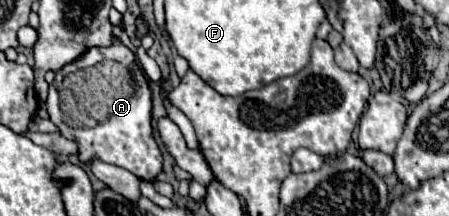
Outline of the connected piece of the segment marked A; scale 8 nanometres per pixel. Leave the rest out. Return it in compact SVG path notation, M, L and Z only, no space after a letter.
M114 40L114 44L104 50L88 50L88 54L80 58L80 62L72 62L72 66L64 66L64 70L58 70L54 82L50 84L46 106L50 120L58 126L60 134L68 140L74 140L80 146L82 162L88 162L94 156L98 156L108 164L120 166L136 174L140 180L152 180L162 170L162 152L152 136L150 124L150 82L146 80L142 68L136 64L134 52L126 48L122 42Z

